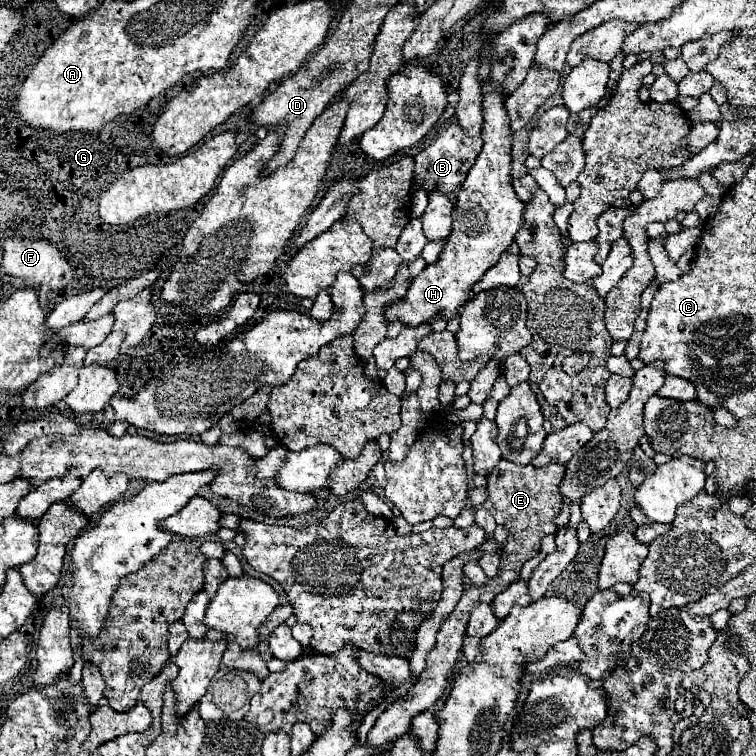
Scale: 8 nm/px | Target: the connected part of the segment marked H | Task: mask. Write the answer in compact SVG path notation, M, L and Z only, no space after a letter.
M489 60L481 62L483 78L483 150L469 170L461 190L457 194L457 206L453 208L453 230L445 240L439 260L427 266L411 284L405 298L387 308L385 318L389 322L401 320L407 326L419 326L433 318L453 318L457 308L469 300L471 286L481 280L485 270L497 264L501 254L513 242L523 220L523 202L511 188L511 130L509 116L505 112L501 92L489 80Z

